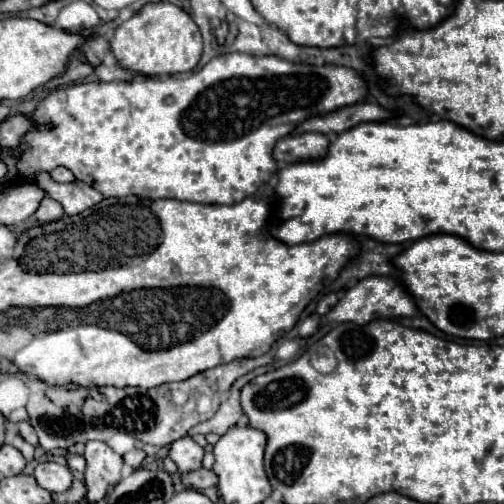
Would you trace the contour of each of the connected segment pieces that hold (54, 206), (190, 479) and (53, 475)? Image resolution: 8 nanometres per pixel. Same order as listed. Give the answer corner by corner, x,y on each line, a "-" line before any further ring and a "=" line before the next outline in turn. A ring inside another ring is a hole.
44,197
40,201
40,207
36,209
34,217
40,221
40,223
52,223
52,221
58,221
60,217
64,215
64,209
58,201
50,199
50,197
=
202,467
196,473
184,473
182,481
188,487
194,487
194,489
206,489
206,487
216,487
218,485
218,475
214,471
208,471
208,469
=
40,463
34,469
34,479
50,493
62,493
72,485
72,471
58,463

